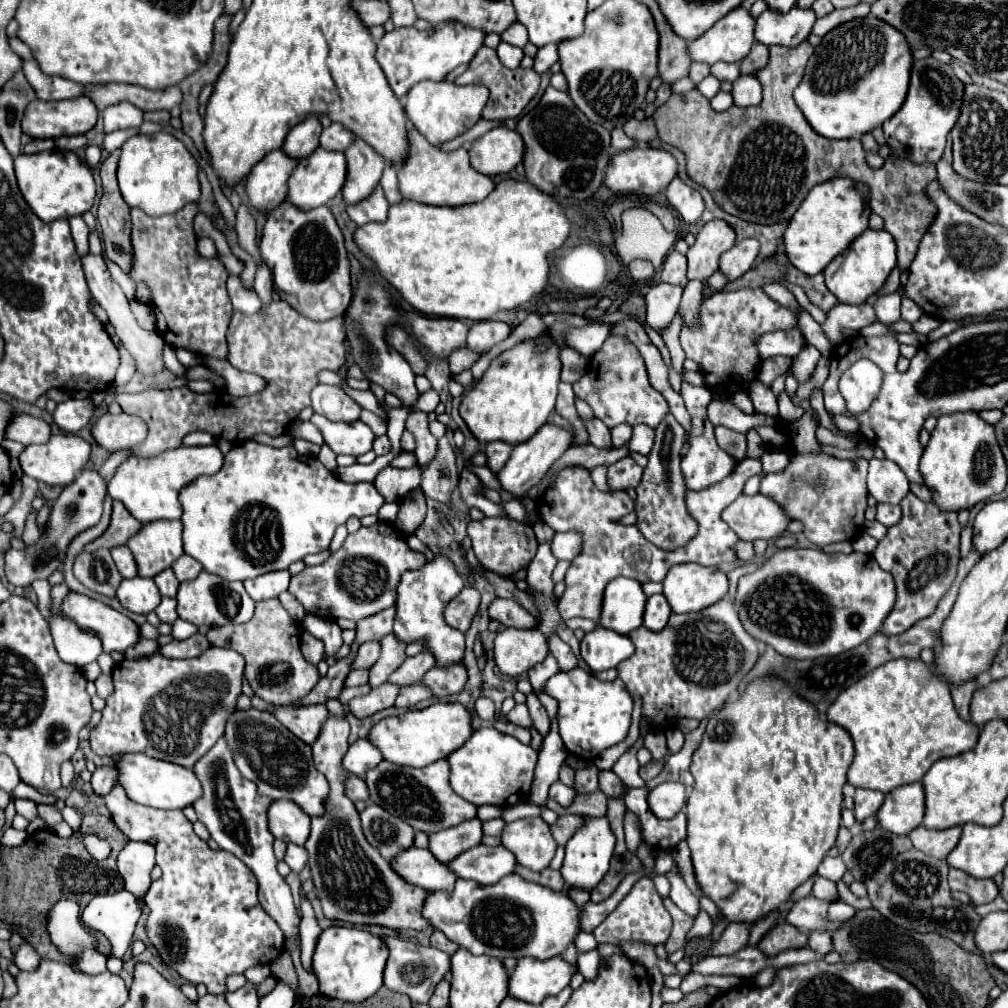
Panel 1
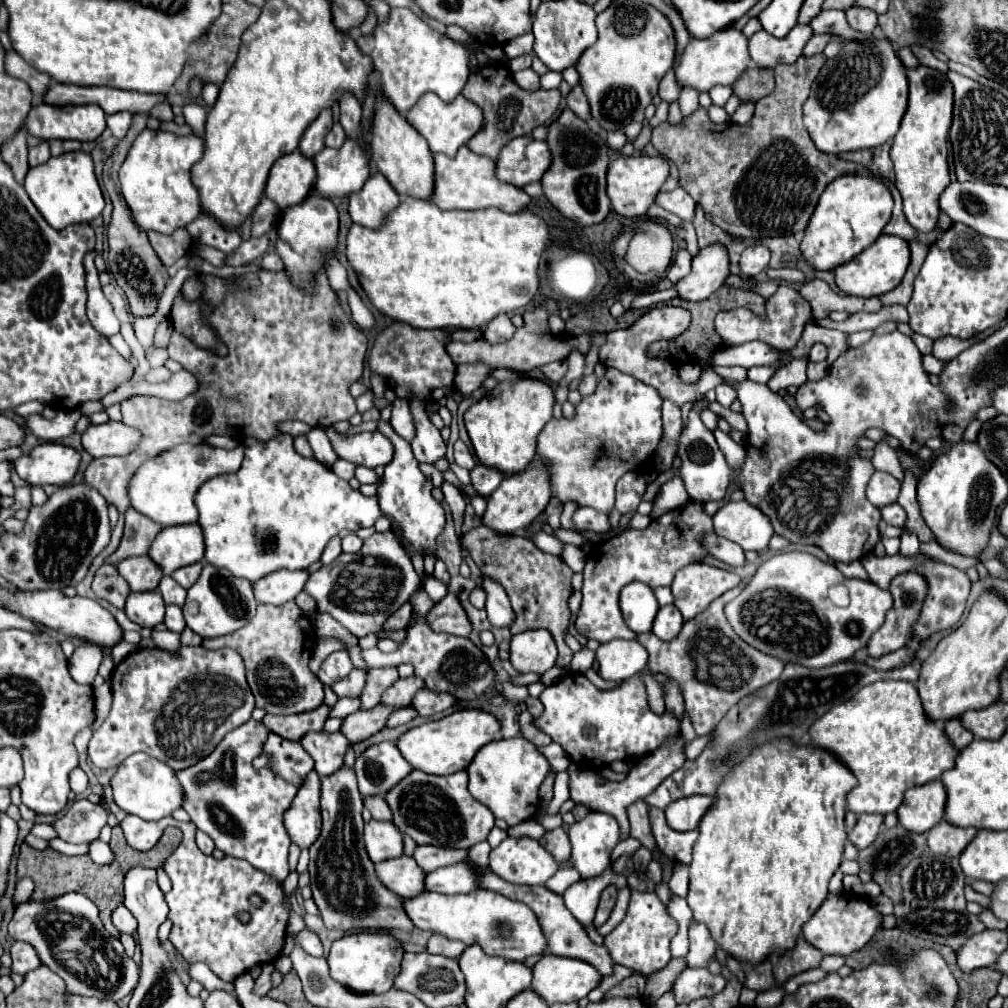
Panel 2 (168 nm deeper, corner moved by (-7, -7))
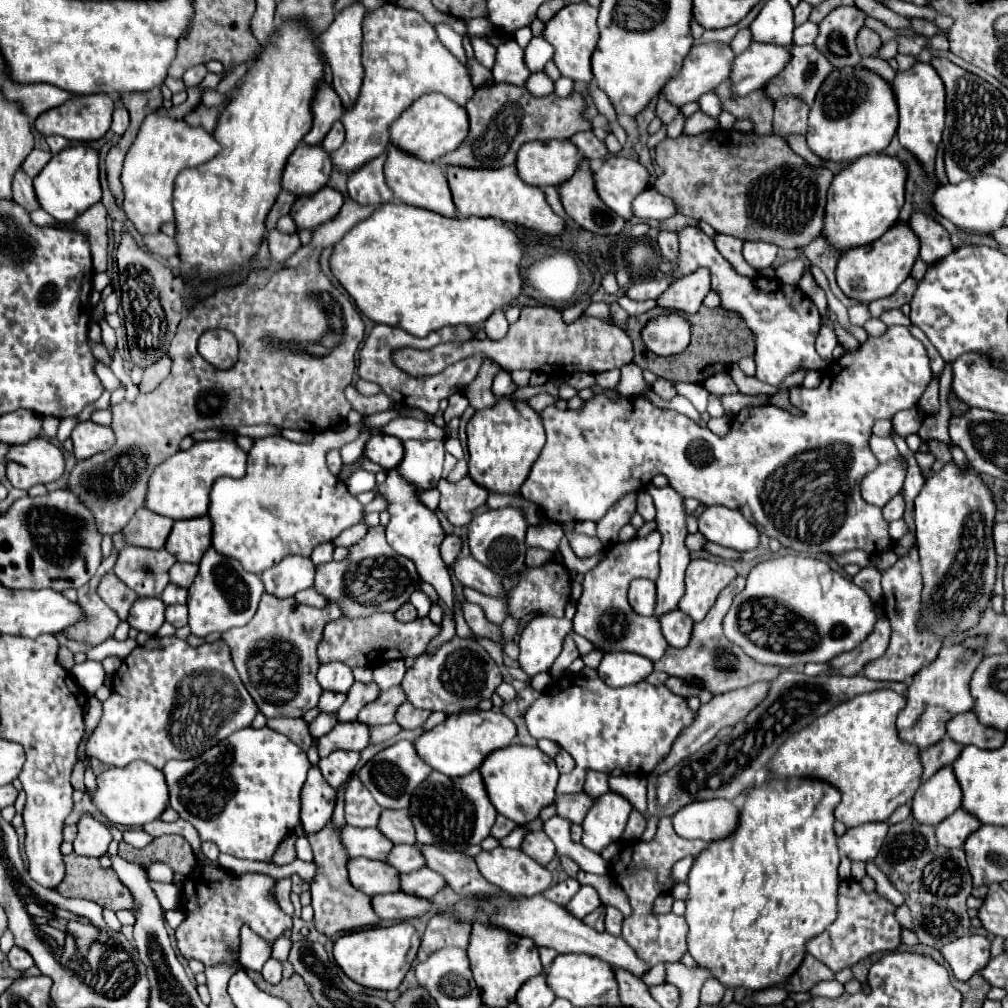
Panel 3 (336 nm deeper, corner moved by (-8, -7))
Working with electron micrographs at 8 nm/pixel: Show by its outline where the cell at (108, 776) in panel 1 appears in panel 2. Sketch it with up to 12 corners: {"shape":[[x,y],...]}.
{"shape":[[75,801],[53,823],[69,843],[99,839],[107,813],[103,805]]}

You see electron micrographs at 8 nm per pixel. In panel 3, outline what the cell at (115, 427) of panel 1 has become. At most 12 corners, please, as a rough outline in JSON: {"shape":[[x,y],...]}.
{"shape":[[92,421],[72,431],[76,459],[112,449],[112,427]]}

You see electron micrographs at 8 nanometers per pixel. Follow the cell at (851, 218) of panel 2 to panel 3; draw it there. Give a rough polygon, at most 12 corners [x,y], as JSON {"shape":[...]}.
{"shape":[[864,155],[828,189],[822,231],[844,253],[882,237],[906,169]]}

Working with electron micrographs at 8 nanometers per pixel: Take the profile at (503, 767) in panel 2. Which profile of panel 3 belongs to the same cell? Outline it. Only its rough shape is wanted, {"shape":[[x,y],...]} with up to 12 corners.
{"shape":[[508,745],[478,771],[496,811],[518,825],[556,799],[556,761]]}

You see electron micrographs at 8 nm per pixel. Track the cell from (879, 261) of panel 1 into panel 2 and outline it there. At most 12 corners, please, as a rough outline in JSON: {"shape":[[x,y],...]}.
{"shape":[[883,233],[835,269],[855,297],[895,289],[909,265],[909,243]]}

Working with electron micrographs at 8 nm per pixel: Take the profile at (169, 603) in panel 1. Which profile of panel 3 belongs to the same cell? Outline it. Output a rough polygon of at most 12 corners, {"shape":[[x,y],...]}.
{"shape":[[168,605],[166,621],[176,629],[188,623],[186,605]]}

